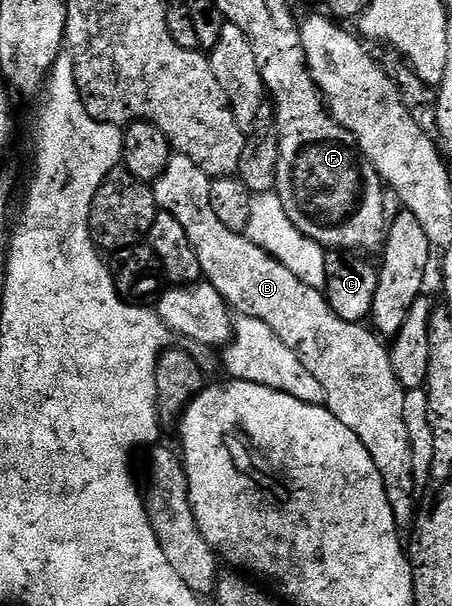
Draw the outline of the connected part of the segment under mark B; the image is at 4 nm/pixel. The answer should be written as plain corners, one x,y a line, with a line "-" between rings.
174,154
171,155
164,174
154,181
152,187
159,209
172,214
172,218
178,219
180,226
184,226
188,242
192,242
192,250
196,250
196,258
200,258
203,277
225,298
227,305
235,313
269,326
276,338
280,338
280,342
284,342
284,346
288,346
298,355
300,362
304,362
308,374
312,374
312,378
316,378
316,382
324,386
325,407
329,408
333,416
340,418
340,422
344,422
344,426
348,426
348,430
352,430
352,434
356,434
356,438
364,442
368,454
372,454
372,462
376,462
376,470
380,470
380,478
388,494
388,506
392,506
392,514
399,529
413,529
416,519
416,481
412,470
408,428
404,426
404,398
407,389
402,387
392,370
390,348
382,345
385,343
365,323
344,322
344,318
331,310
325,295
319,289
300,282
296,274
292,274
275,256
268,255
263,248
253,244
249,236
228,230
228,226
221,224
220,218
216,218
212,211
210,182
211,177
200,170
200,166
192,162
192,158

